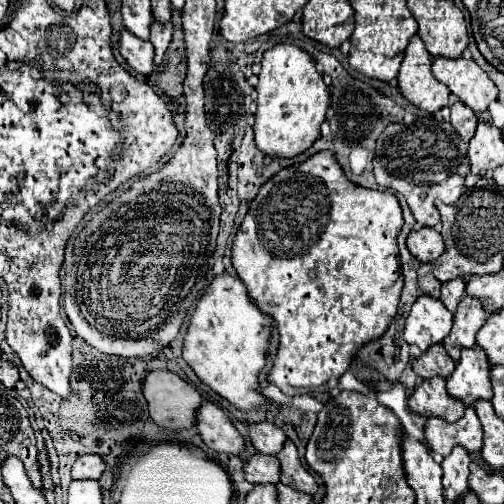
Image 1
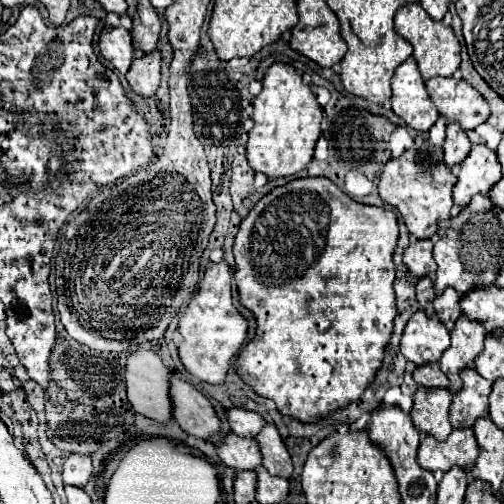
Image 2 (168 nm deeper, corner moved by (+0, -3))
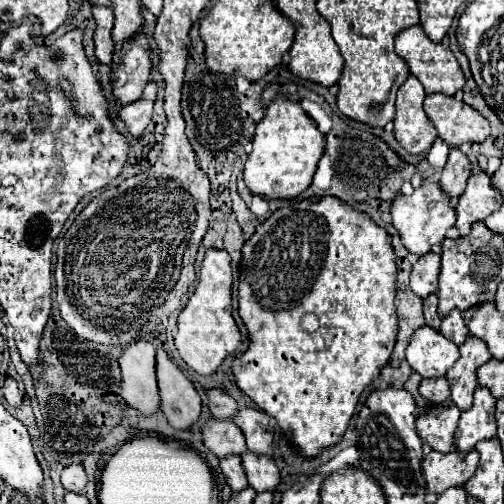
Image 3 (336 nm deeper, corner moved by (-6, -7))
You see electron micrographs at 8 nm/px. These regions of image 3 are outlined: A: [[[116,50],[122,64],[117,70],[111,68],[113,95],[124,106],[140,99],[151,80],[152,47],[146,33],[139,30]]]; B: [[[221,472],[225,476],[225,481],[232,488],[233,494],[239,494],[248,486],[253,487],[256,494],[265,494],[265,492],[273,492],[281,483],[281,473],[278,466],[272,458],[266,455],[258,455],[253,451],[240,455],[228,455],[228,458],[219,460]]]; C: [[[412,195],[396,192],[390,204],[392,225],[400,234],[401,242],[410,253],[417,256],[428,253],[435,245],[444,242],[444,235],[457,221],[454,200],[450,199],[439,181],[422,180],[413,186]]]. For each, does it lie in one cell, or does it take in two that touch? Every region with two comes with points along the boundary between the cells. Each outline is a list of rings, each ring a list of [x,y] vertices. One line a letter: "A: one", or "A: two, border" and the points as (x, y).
A: one
B: two, border (241, 456), (243, 471), (249, 485)
C: one

